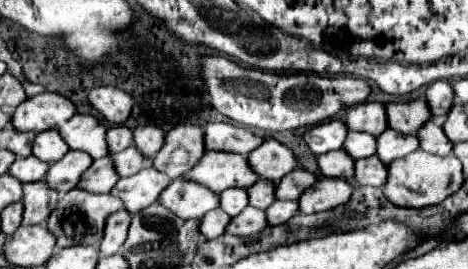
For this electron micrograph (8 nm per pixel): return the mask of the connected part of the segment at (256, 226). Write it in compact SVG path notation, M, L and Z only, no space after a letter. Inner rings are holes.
M247 206L241 214L229 220L229 226L225 230L227 234L233 234L233 236L253 236L253 234L263 232L265 228L267 228L265 212L253 206Z

